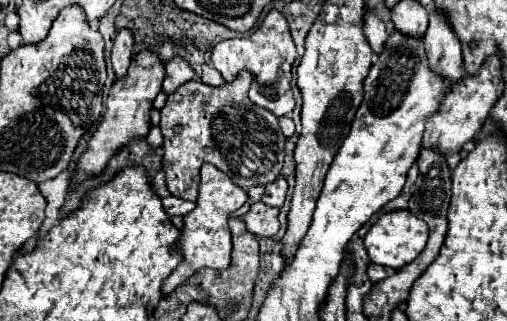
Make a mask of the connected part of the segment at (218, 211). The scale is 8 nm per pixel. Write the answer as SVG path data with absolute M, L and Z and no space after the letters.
M205 163L201 167L201 181L199 181L199 197L197 205L191 213L183 217L183 229L177 239L177 249L183 253L183 263L165 279L165 287L161 289L163 297L169 295L175 287L185 283L195 271L201 267L211 267L211 269L227 269L231 263L231 231L227 227L229 215L237 211L243 203L247 201L247 193L237 187L225 173L221 173L217 167L211 163Z

